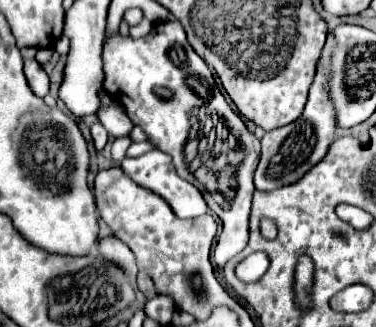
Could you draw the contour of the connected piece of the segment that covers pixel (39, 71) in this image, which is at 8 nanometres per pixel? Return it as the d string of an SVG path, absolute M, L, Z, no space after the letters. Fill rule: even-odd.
M24 60L24 74L28 78L32 92L44 98L48 94L48 74L44 72L44 68L36 60Z

